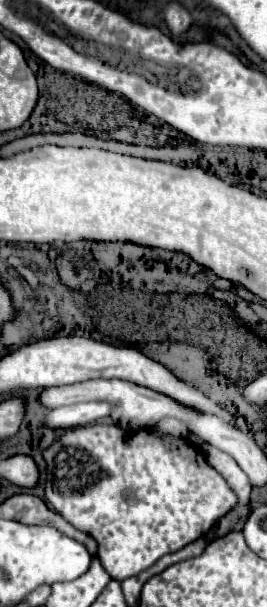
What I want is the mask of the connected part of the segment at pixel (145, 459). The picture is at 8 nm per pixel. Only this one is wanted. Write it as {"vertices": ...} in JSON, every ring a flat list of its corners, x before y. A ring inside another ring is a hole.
{"vertices":[[114,423,74,427,46,447,42,457,46,461,46,503,78,531,96,539,96,557,100,557,108,575,118,581,146,571,160,557,176,553,204,537,238,503,238,495,230,489,226,479,208,465,200,447,194,445,192,451,192,443,186,439,168,437,148,427,140,427,140,431,132,431,132,435,124,435]]}

